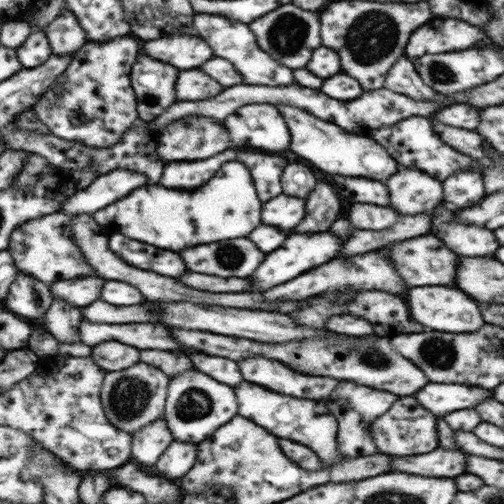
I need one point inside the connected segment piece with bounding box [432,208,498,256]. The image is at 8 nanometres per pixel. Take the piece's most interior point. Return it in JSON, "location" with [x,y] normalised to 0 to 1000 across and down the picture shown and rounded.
{"location":[921,476]}

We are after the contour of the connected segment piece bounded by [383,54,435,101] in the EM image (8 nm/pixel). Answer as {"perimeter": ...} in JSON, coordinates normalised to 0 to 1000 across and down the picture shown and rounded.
{"perimeter":[[[806,107],[798,109],[774,133],[770,151],[762,161],[762,175],[804,187],[821,198],[863,198],[863,179],[845,171],[845,165],[829,151],[827,131]]]}

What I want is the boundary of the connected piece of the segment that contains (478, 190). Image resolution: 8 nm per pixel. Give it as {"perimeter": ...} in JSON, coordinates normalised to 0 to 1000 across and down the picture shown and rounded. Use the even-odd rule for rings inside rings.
{"perimeter":[[[921,333],[881,357],[881,397],[909,413],[929,413],[960,393],[956,373],[960,357],[954,345],[937,341],[937,333]]]}

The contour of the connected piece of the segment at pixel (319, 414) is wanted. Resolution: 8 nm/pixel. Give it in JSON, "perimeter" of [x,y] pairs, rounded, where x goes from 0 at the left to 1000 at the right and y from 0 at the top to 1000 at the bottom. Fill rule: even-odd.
{"perimeter":[[[486,750],[462,770],[462,776],[470,786],[472,823],[518,843],[542,865],[567,869],[617,889],[635,907],[635,913],[643,913],[655,923],[679,917],[677,901],[667,897],[671,839],[663,829],[663,817],[653,812],[649,796],[552,782],[528,768],[492,758]]]}

